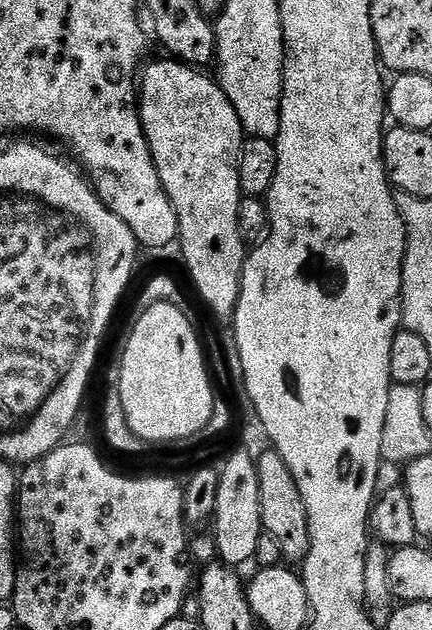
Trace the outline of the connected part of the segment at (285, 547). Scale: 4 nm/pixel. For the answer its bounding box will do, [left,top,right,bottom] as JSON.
[256,448,311,564]

